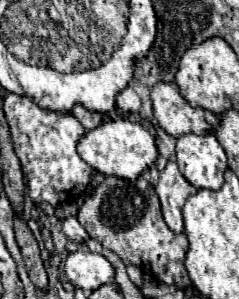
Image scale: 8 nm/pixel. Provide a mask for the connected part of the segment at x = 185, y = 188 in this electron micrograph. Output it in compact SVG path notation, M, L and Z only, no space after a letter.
M174 160L168 162L168 166L160 174L160 180L154 188L156 188L156 194L160 198L162 214L164 214L164 220L168 224L168 228L176 234L182 234L184 232L182 206L188 200L188 196L196 194L198 190L180 174Z

